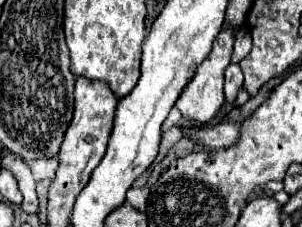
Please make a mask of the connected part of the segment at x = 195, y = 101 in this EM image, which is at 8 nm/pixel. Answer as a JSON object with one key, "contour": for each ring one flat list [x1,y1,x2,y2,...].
{"contour":[[222,30,216,36,216,44,212,46,212,52,206,56,206,60,196,70,196,76,182,90,182,94,176,102,176,108,180,110,182,118,186,118,190,124,202,126,202,124,210,122,216,116,216,112,222,108,222,104,224,104,224,88,222,88,224,86,224,70,230,64,232,46,234,46,234,30]]}

